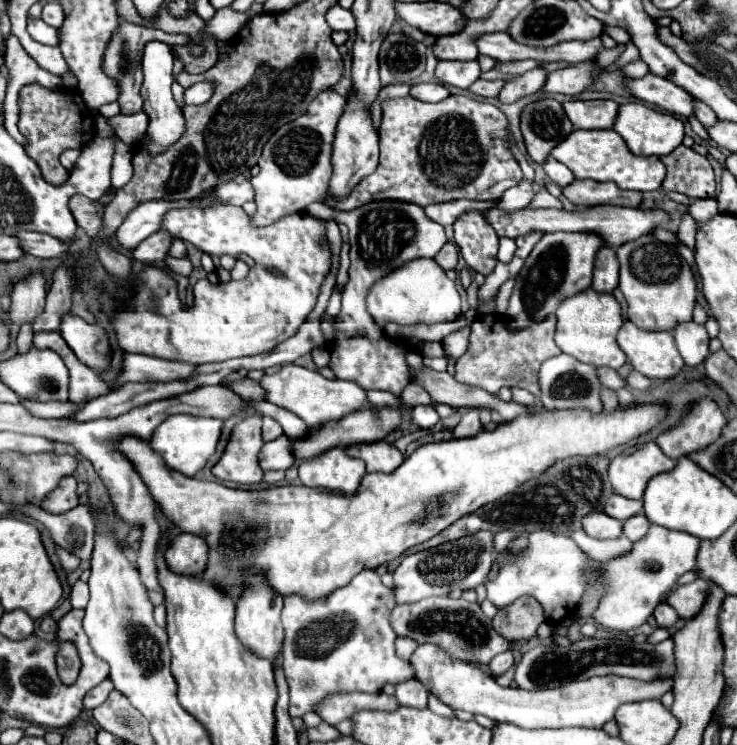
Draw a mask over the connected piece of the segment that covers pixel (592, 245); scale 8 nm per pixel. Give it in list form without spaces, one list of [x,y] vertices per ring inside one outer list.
[[[554,231],[546,233],[538,245],[532,249],[532,255],[524,261],[524,269],[520,269],[514,293],[510,297],[510,305],[506,317],[512,321],[510,325],[522,329],[534,321],[542,321],[546,315],[554,313],[556,307],[592,283],[592,269],[596,253],[606,247],[604,239],[598,233],[586,231]]]

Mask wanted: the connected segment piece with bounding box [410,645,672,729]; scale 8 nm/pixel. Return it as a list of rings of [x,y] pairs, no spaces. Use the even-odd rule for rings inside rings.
[[[420,645],[410,663],[414,667],[414,679],[418,679],[424,689],[434,695],[438,701],[446,703],[452,709],[468,711],[472,715],[486,715],[498,723],[520,725],[522,729],[548,729],[548,727],[588,727],[600,729],[606,721],[612,719],[614,711],[622,703],[660,699],[666,691],[672,689],[670,679],[656,681],[638,681],[628,677],[592,677],[588,681],[572,681],[572,685],[560,685],[560,689],[518,689],[518,687],[500,687],[496,679],[478,665],[450,659],[436,645]]]

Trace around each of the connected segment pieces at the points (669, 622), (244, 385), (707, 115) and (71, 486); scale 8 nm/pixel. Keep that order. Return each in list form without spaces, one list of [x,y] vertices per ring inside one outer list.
[[[660,603],[654,609],[654,619],[656,619],[656,623],[660,627],[672,627],[678,621],[678,615],[676,615],[676,611],[668,603]]]
[[[248,377],[238,381],[238,383],[232,383],[230,389],[234,393],[238,393],[240,397],[248,399],[248,401],[264,401],[264,389],[262,389],[262,385],[258,381],[248,379]]]
[[[696,101],[696,119],[706,127],[710,129],[710,125],[716,125],[718,117],[712,113],[712,109],[708,105],[704,105],[702,101]]]
[[[73,476],[62,477],[60,485],[48,493],[48,497],[40,503],[40,507],[48,513],[66,513],[72,507],[76,507],[80,503],[78,495],[76,495],[77,481]]]

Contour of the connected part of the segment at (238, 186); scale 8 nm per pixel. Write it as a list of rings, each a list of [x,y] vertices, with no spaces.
[[[230,181],[230,183],[224,183],[216,189],[216,197],[220,197],[222,203],[242,206],[246,201],[254,199],[254,189],[252,189],[250,181],[244,181],[244,183]]]

